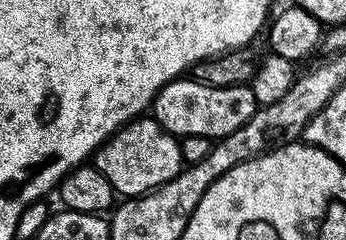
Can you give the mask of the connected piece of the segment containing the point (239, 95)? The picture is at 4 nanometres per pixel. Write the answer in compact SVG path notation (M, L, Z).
M178 78L165 84L157 92L151 105L153 119L163 126L171 135L178 138L183 136L208 136L220 138L239 130L251 114L258 110L257 99L252 87L239 86L207 86L200 80L192 78Z

